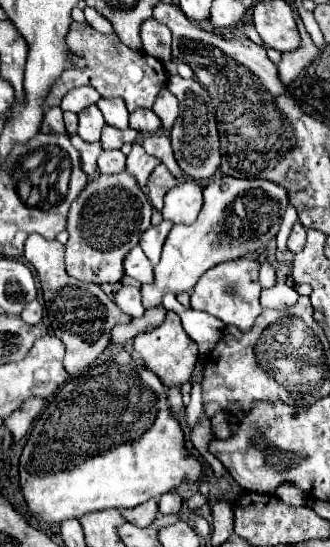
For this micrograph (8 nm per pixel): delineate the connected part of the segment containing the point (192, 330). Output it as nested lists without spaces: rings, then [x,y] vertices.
[[[166,294],[164,296],[164,308],[166,310],[174,310],[184,324],[184,330],[188,332],[188,336],[198,344],[200,348],[200,356],[206,358],[208,352],[214,348],[214,344],[220,340],[222,330],[224,330],[224,322],[204,314],[204,312],[196,312],[192,308],[184,308],[174,294]]]

